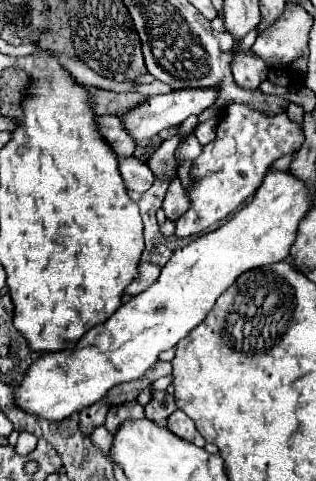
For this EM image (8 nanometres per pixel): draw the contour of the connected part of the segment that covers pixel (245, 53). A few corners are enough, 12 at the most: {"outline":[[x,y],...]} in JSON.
{"outline":[[236,48],[232,74],[240,88],[258,88],[268,66],[250,48]]}

